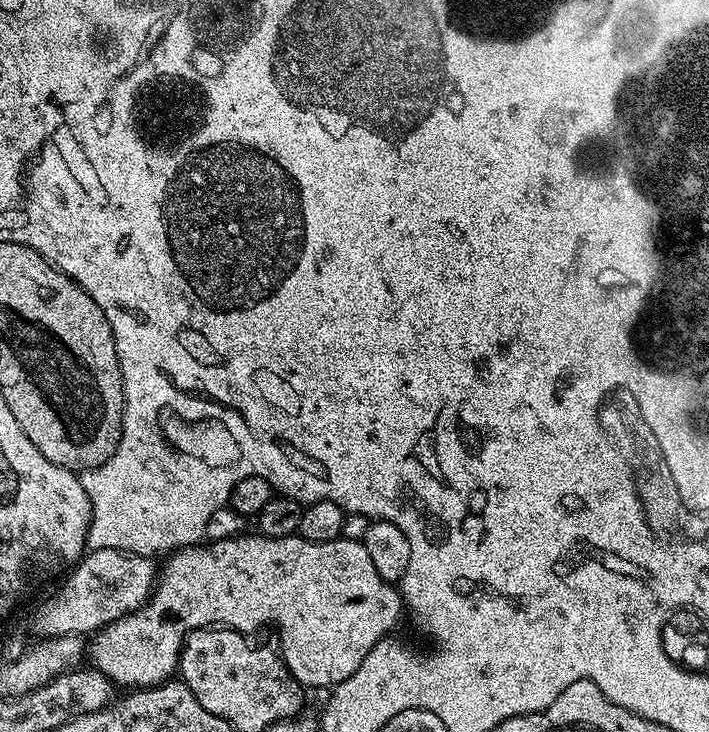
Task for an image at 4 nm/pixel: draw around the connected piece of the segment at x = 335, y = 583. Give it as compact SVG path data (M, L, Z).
M241 534L235 539L214 540L211 542L201 543L199 546L191 548L179 549L167 557L168 560L162 564L162 571L159 573L156 587L148 602L143 604L136 612L130 613L129 616L123 616L105 625L99 632L91 637L90 643L86 648L86 656L90 661L91 667L108 677L113 685L120 686L125 684L128 690L143 690L153 687L157 684L163 684L177 671L180 663L180 651L184 648L184 639L189 632L193 632L196 628L207 628L209 626L220 626L226 621L227 627L235 628L237 632L245 634L253 634L259 628L264 628L267 624L276 624L276 628L282 635L288 636L288 656L286 655L286 663L288 672L292 675L292 679L298 681L305 689L324 688L323 690L331 690L340 684L346 678L350 678L350 674L354 674L354 670L358 670L358 666L362 666L362 658L366 658L366 654L370 654L370 650L374 650L374 646L379 640L391 637L392 632L396 628L396 623L400 620L400 615L405 615L404 599L400 597L397 585L382 578L382 574L378 574L378 569L374 567L374 562L370 558L370 554L366 554L366 546L363 542L356 540L331 540L330 542L310 542L303 540L298 534L287 536L286 538L270 538L269 536L261 536L259 534Z

